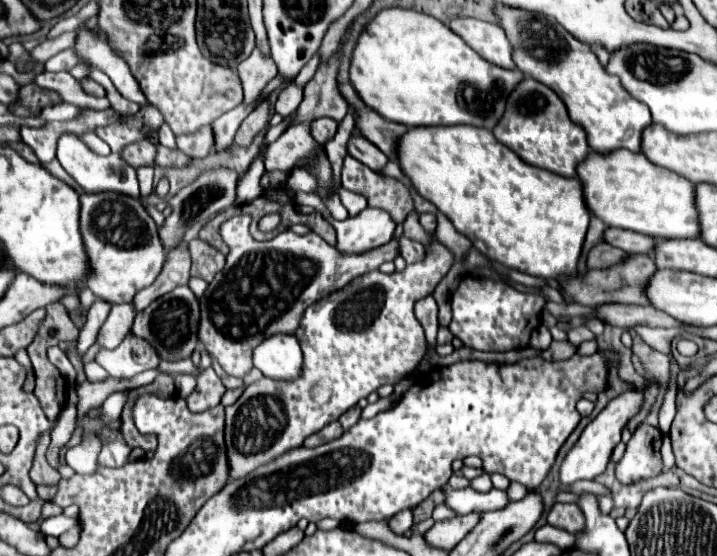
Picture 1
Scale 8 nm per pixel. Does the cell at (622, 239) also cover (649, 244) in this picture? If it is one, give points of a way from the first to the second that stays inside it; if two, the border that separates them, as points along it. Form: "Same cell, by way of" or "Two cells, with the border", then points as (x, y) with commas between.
Same cell, by way of (636, 239)

